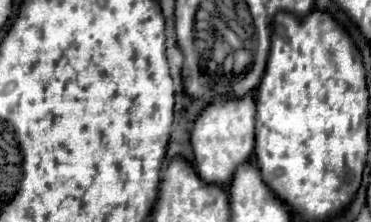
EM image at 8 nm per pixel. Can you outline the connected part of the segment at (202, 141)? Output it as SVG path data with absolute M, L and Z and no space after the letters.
M250 94L244 98L218 98L202 110L192 130L192 148L196 172L206 184L228 184L234 170L250 160L254 150L254 114L256 104Z

